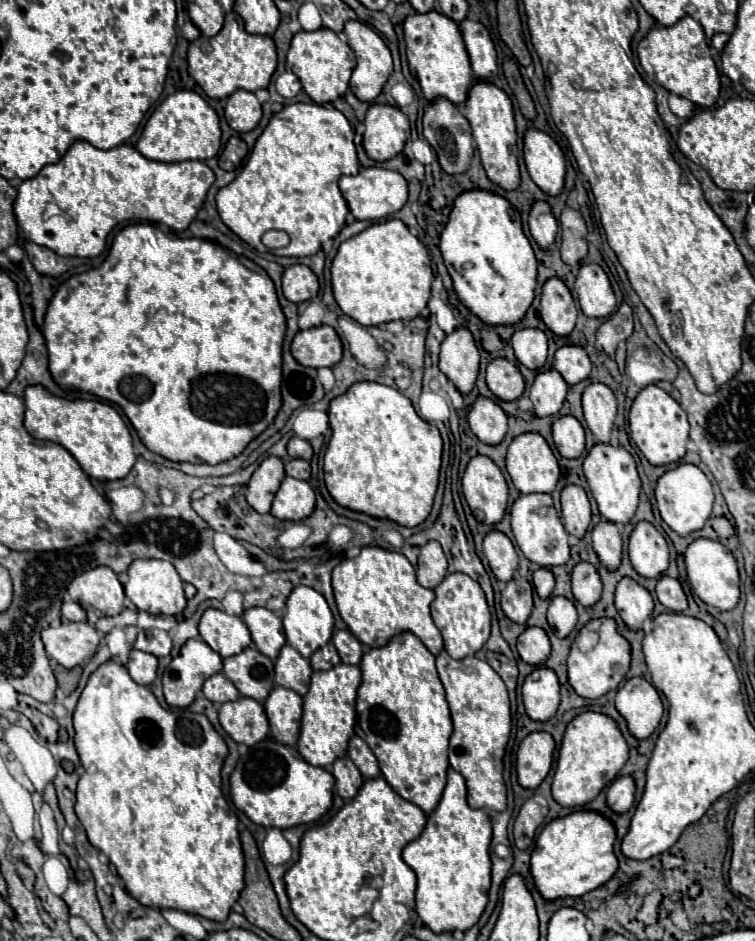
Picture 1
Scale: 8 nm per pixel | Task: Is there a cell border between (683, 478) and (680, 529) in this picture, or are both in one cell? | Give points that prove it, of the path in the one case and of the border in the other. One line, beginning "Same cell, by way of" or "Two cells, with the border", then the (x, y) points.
Same cell, by way of (686, 504)

